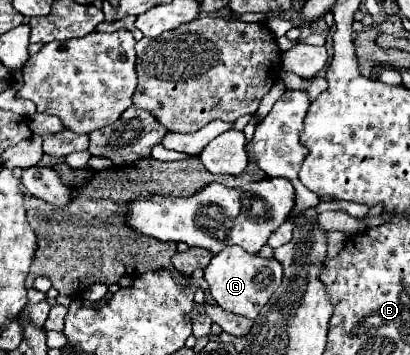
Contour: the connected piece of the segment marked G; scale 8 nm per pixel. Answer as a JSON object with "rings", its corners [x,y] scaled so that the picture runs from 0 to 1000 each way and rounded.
{"rings":[[[549,693],[495,761],[495,783],[510,800],[510,828],[520,834],[524,856],[534,856],[544,873],[622,901],[641,856],[680,811],[690,755],[671,727],[641,727],[632,715],[593,710],[593,699],[583,693]]]}

